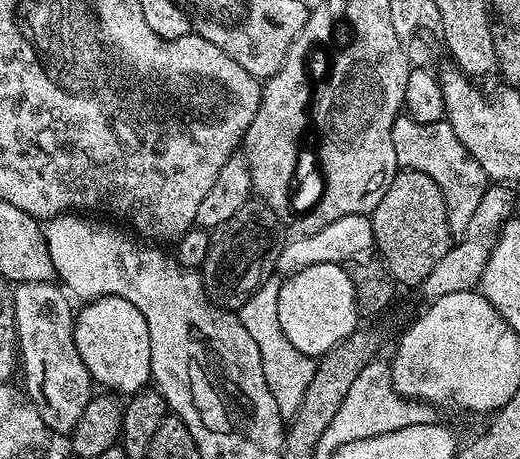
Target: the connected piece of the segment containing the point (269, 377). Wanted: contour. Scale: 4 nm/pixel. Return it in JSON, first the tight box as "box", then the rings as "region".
{"box":[240,282,315,417],"region":[[[263,282],[250,294],[245,305],[240,309],[240,318],[244,329],[248,329],[248,337],[256,341],[256,349],[260,349],[260,361],[264,365],[264,377],[268,381],[268,389],[276,403],[276,409],[284,417],[293,417],[306,396],[308,385],[314,376],[315,360],[311,356],[300,353],[288,341],[284,329],[280,329],[278,320],[278,288],[279,284]]]}

